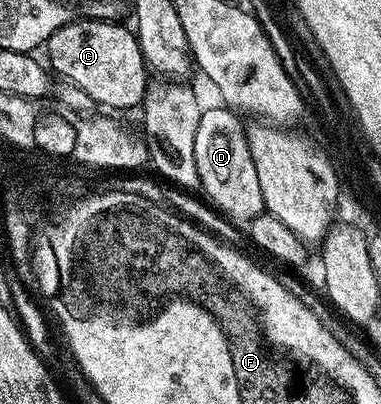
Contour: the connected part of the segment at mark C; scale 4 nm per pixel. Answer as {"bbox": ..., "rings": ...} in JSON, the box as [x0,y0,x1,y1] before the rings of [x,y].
{"bbox":[46,18,149,109],"rings":[[[76,18],[47,39],[46,52],[50,71],[89,94],[96,105],[135,109],[142,105],[149,83],[149,69],[143,60],[139,40],[123,22]]]}

